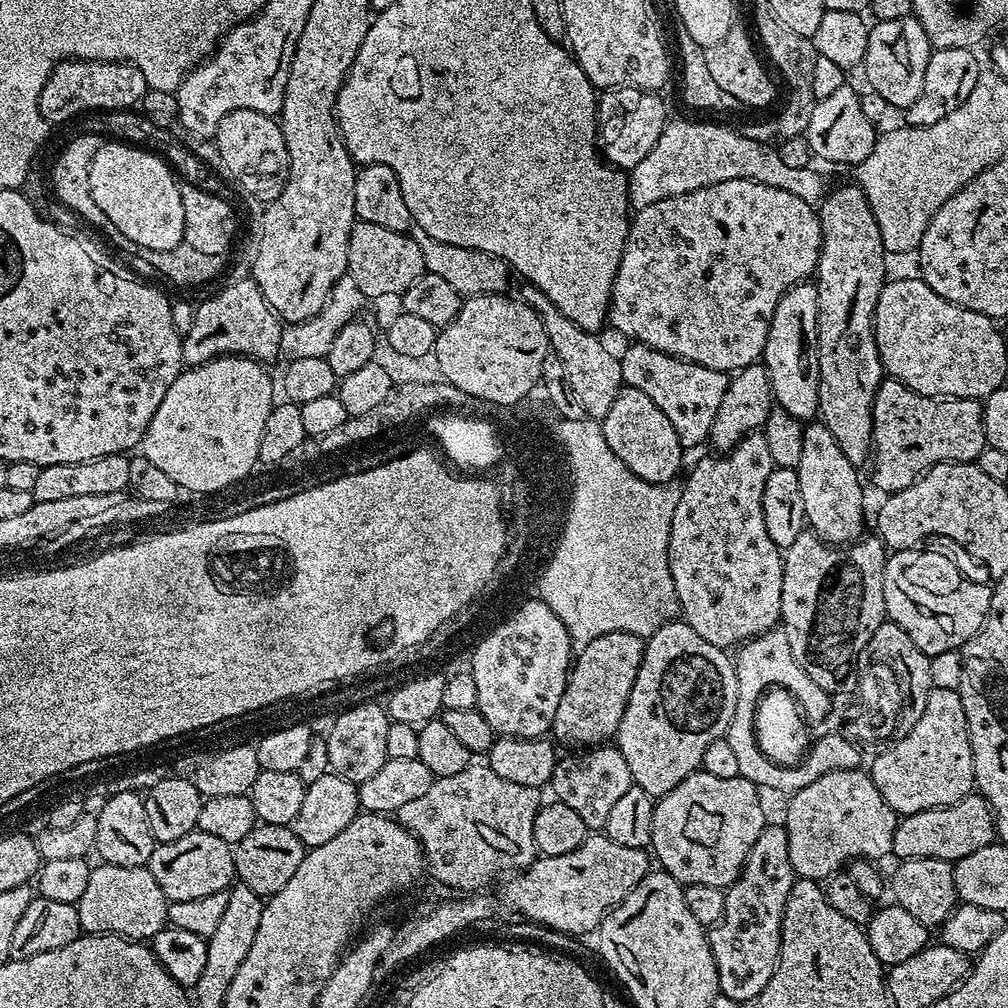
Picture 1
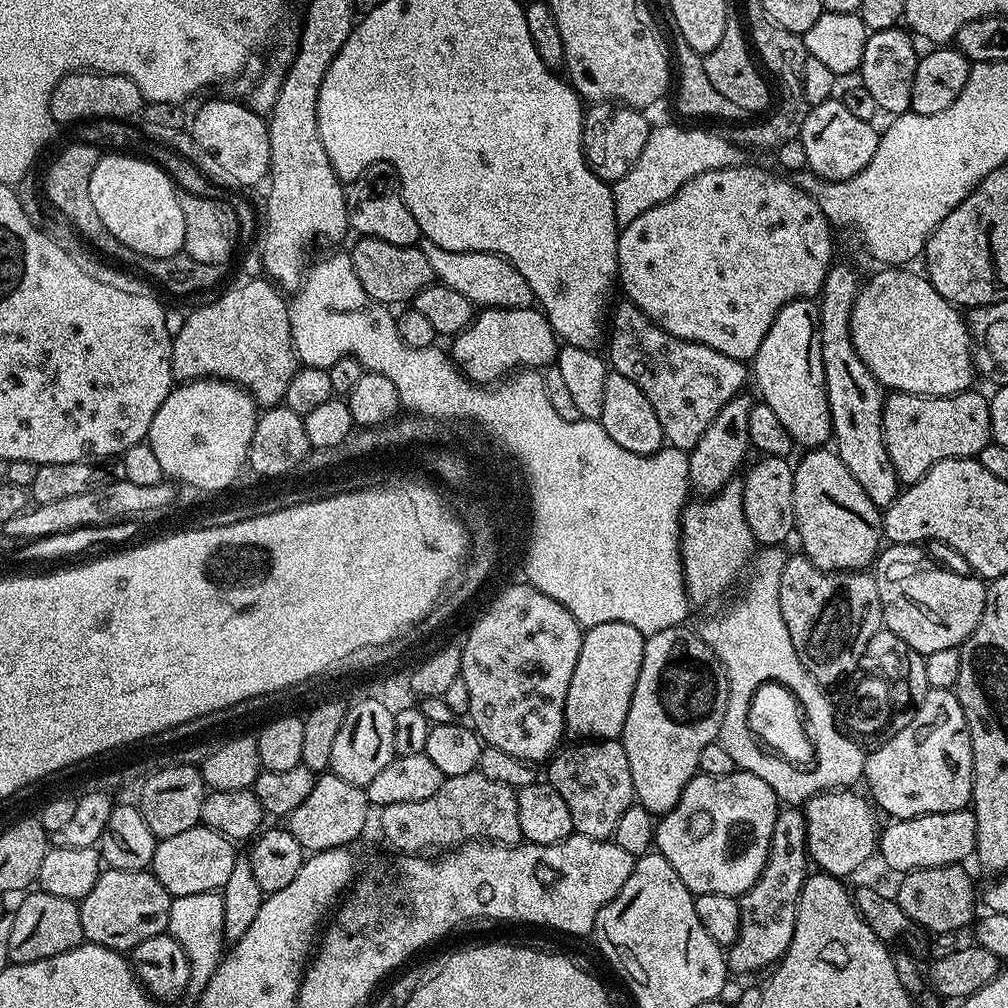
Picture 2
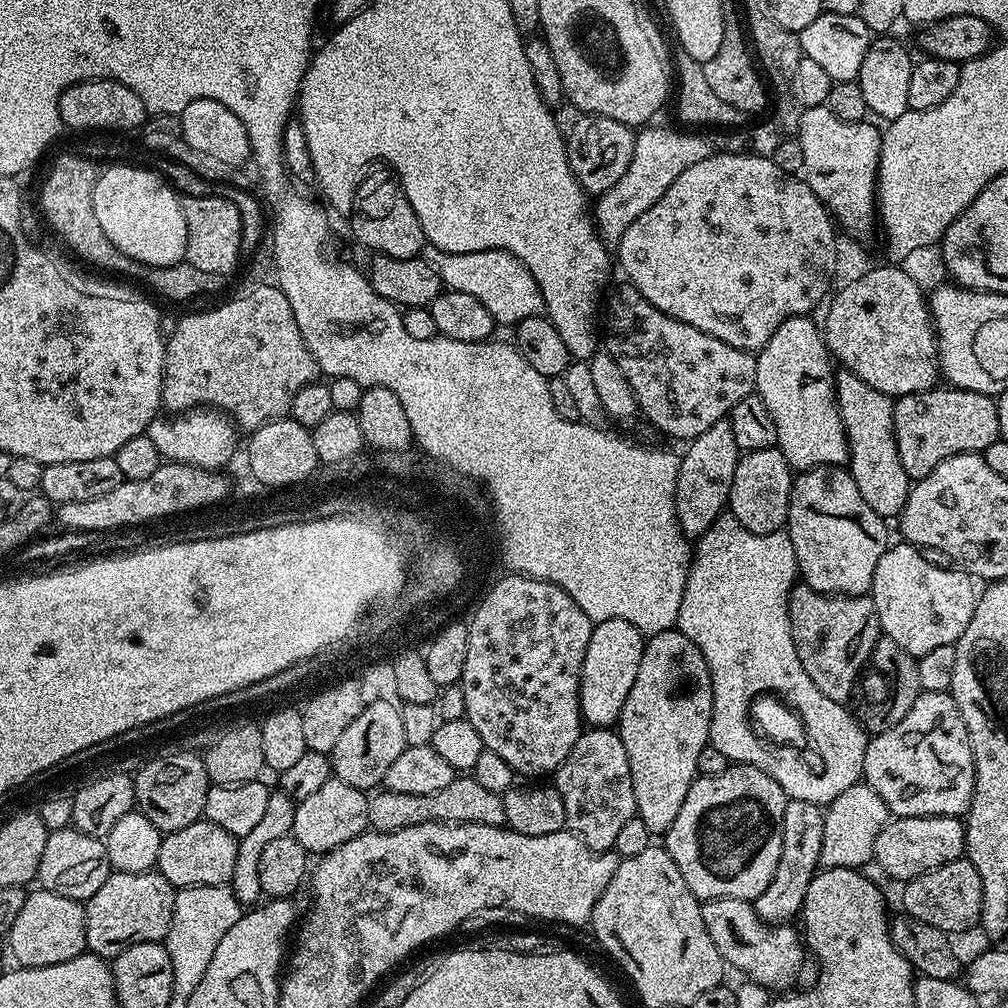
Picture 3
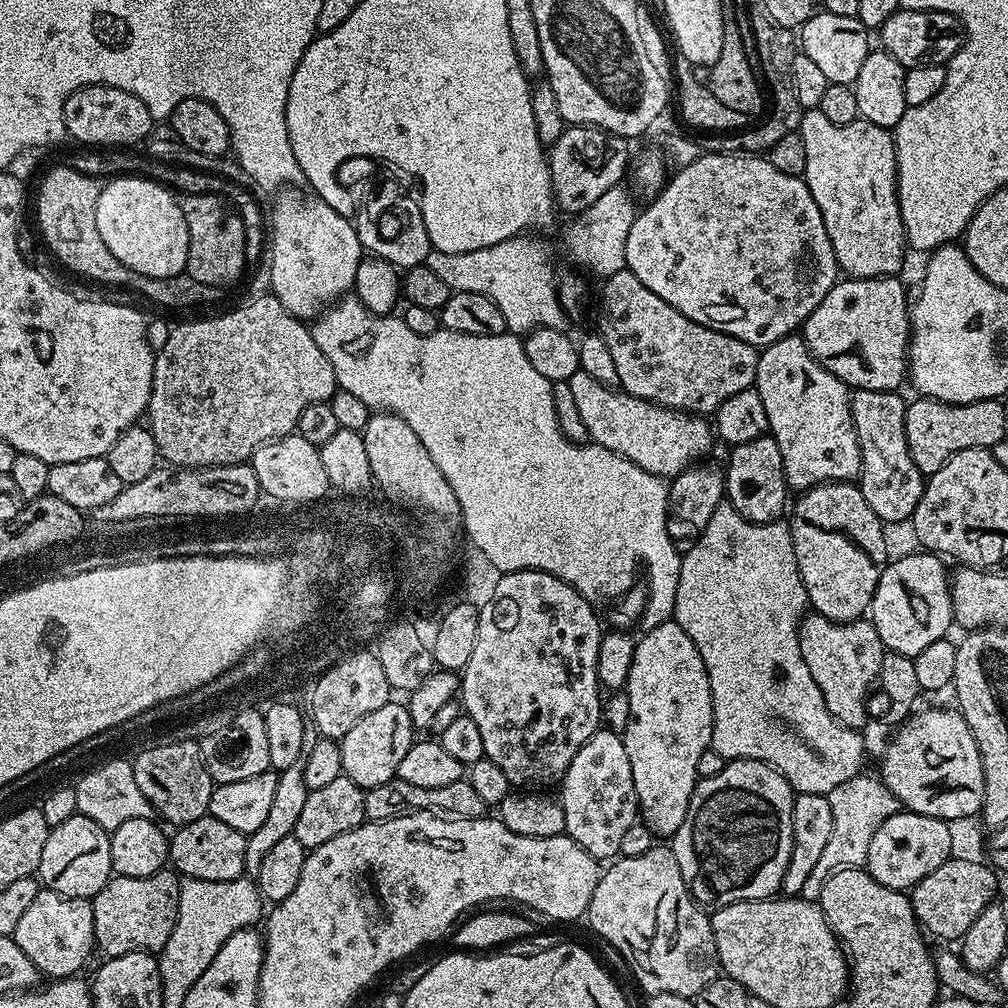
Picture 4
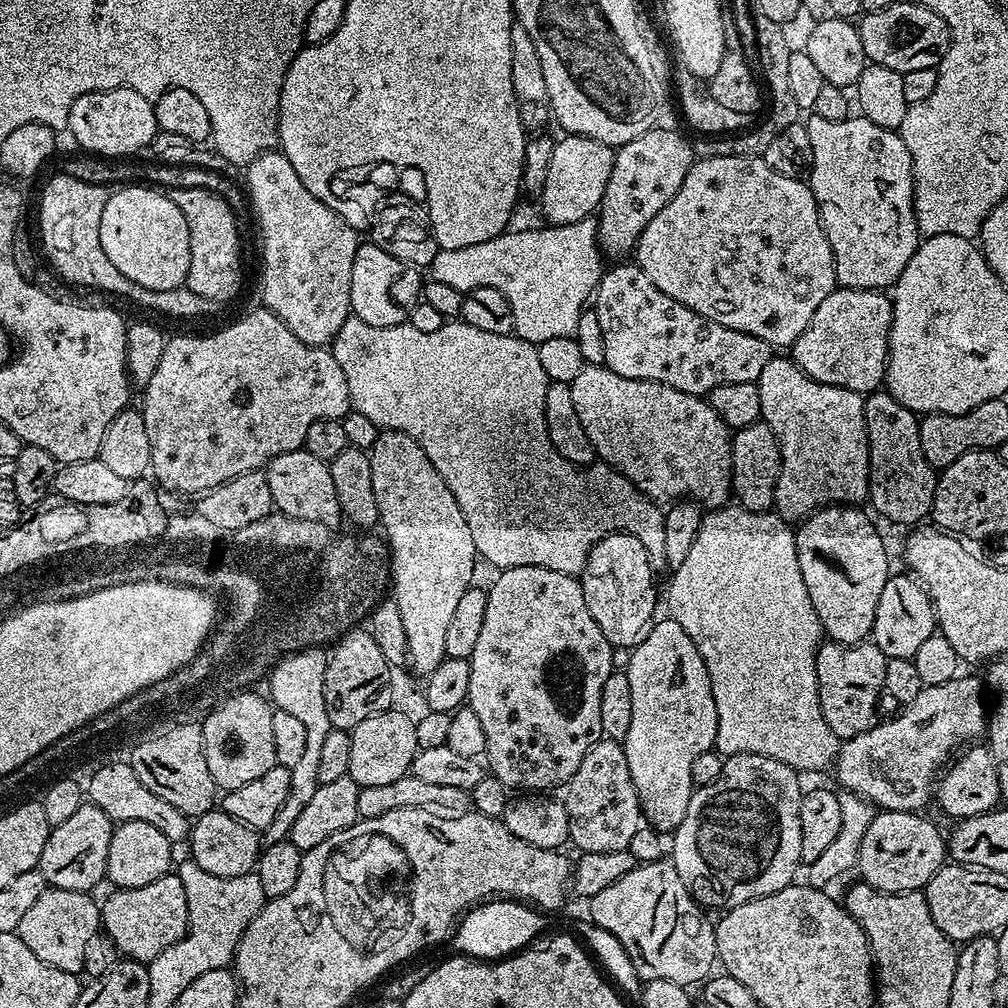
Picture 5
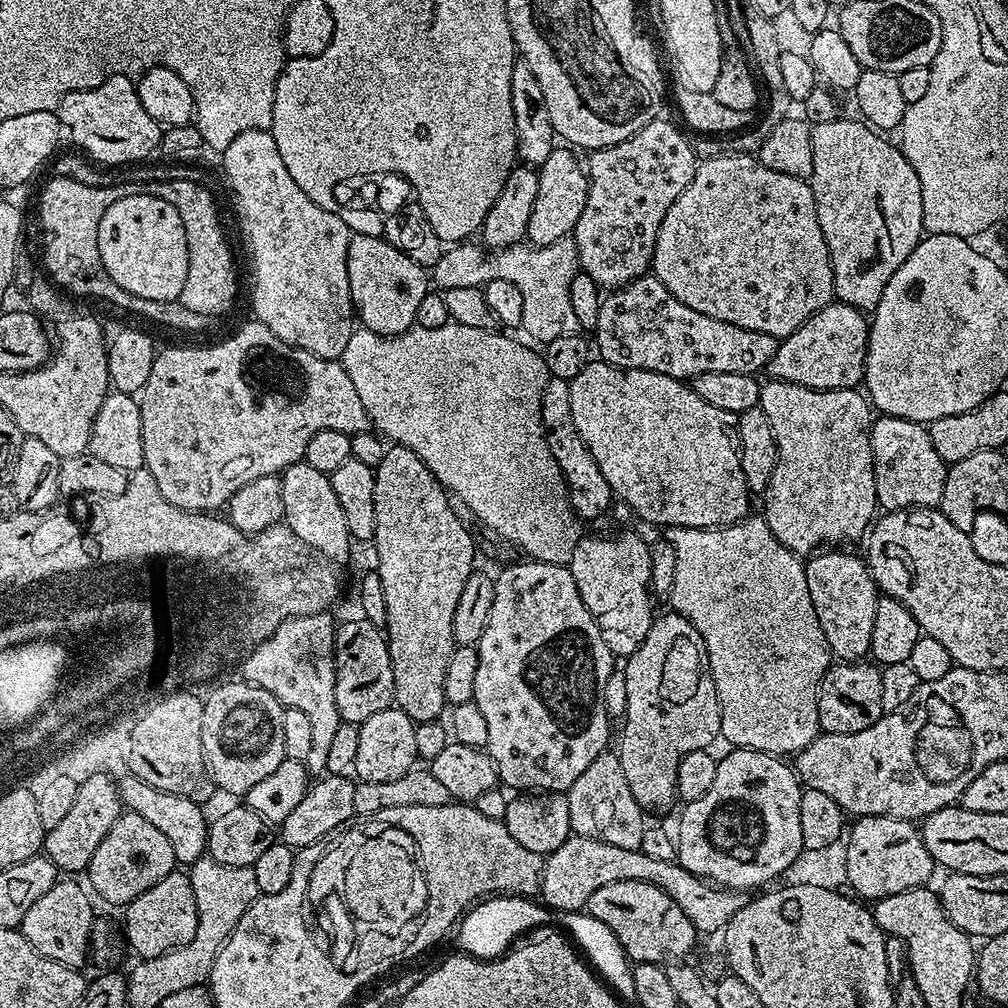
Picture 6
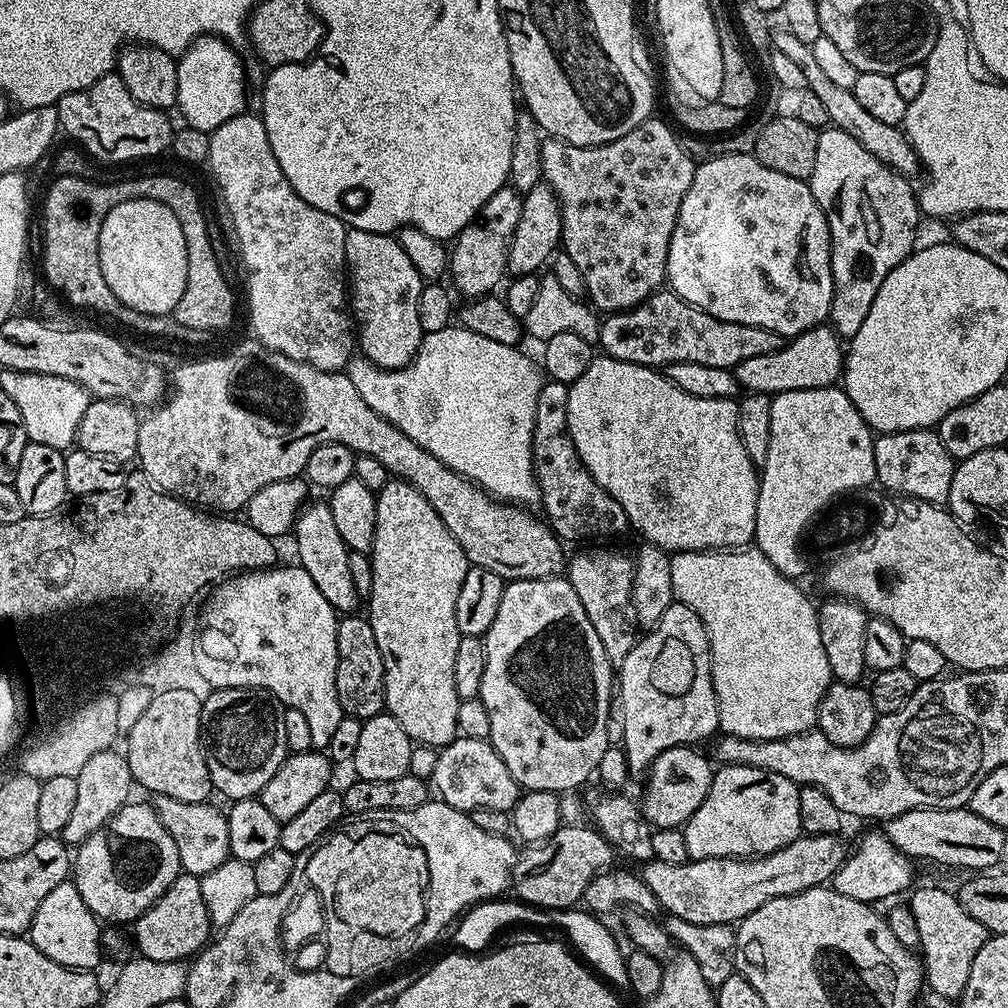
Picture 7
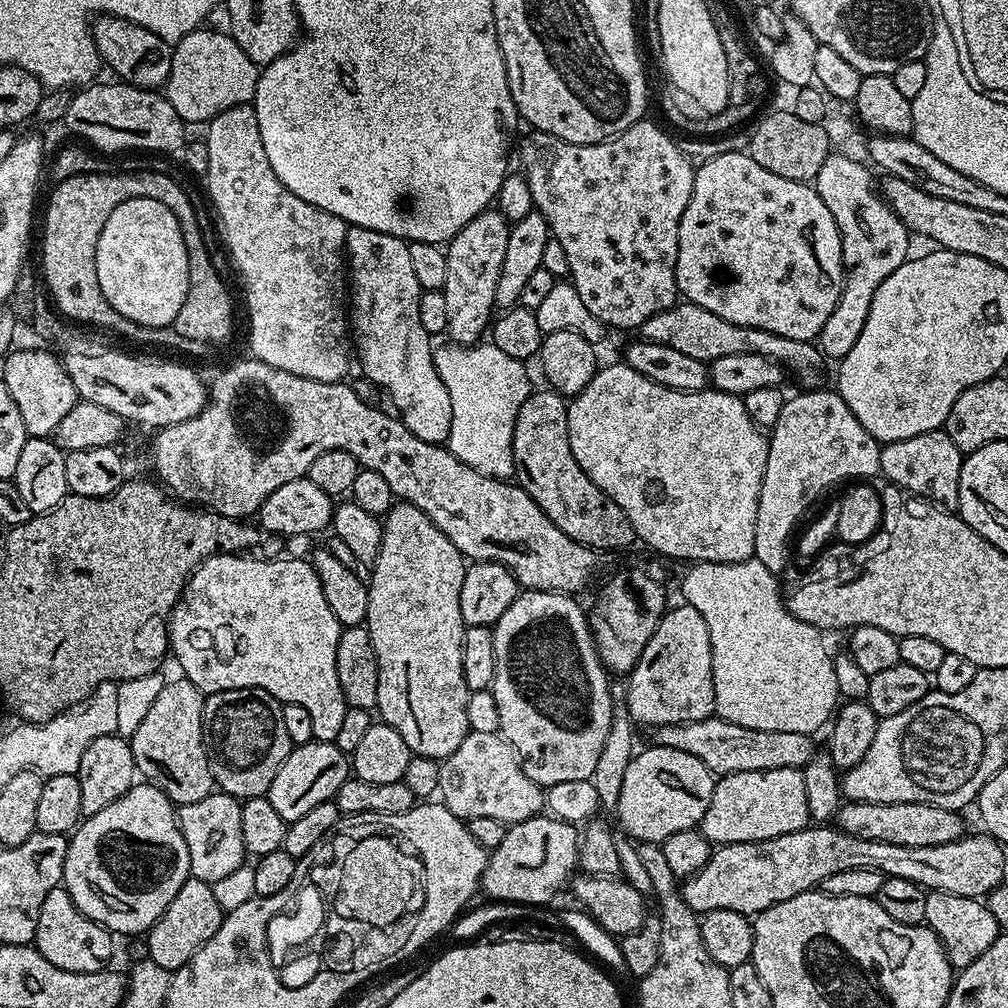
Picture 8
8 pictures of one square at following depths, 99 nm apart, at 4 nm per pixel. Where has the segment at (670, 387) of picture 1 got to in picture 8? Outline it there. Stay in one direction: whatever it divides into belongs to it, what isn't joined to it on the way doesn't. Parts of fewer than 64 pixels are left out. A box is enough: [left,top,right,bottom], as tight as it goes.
[638,302,822,390]

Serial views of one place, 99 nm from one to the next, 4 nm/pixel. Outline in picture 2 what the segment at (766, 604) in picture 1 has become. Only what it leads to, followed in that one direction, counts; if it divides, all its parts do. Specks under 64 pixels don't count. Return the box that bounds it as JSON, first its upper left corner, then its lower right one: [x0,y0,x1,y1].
[680,478,758,605]

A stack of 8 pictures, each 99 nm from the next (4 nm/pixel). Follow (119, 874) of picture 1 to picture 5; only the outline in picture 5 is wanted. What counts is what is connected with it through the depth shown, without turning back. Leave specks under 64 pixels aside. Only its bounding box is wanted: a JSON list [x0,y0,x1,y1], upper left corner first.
[100,874,188,962]

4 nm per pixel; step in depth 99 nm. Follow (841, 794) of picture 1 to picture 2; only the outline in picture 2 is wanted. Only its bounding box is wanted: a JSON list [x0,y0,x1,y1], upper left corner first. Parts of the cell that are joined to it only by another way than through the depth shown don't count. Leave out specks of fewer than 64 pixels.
[802,790,878,878]

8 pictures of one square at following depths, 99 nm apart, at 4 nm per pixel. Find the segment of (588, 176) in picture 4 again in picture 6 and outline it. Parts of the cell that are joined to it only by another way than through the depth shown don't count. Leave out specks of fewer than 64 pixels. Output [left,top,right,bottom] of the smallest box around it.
[526,146,588,248]

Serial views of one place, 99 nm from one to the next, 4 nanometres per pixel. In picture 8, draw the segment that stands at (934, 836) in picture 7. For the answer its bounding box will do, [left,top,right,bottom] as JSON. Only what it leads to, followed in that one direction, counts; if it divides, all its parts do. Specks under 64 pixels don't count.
[834,802,965,846]

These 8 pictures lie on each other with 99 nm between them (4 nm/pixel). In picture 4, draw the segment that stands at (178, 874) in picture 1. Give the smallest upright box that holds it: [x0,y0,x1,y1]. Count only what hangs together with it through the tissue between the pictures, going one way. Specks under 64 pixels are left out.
[168,816,247,882]

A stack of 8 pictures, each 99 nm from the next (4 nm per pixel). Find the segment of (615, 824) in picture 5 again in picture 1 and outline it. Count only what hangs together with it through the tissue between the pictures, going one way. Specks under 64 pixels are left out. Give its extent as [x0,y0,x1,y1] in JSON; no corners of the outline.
[549,744,633,831]

